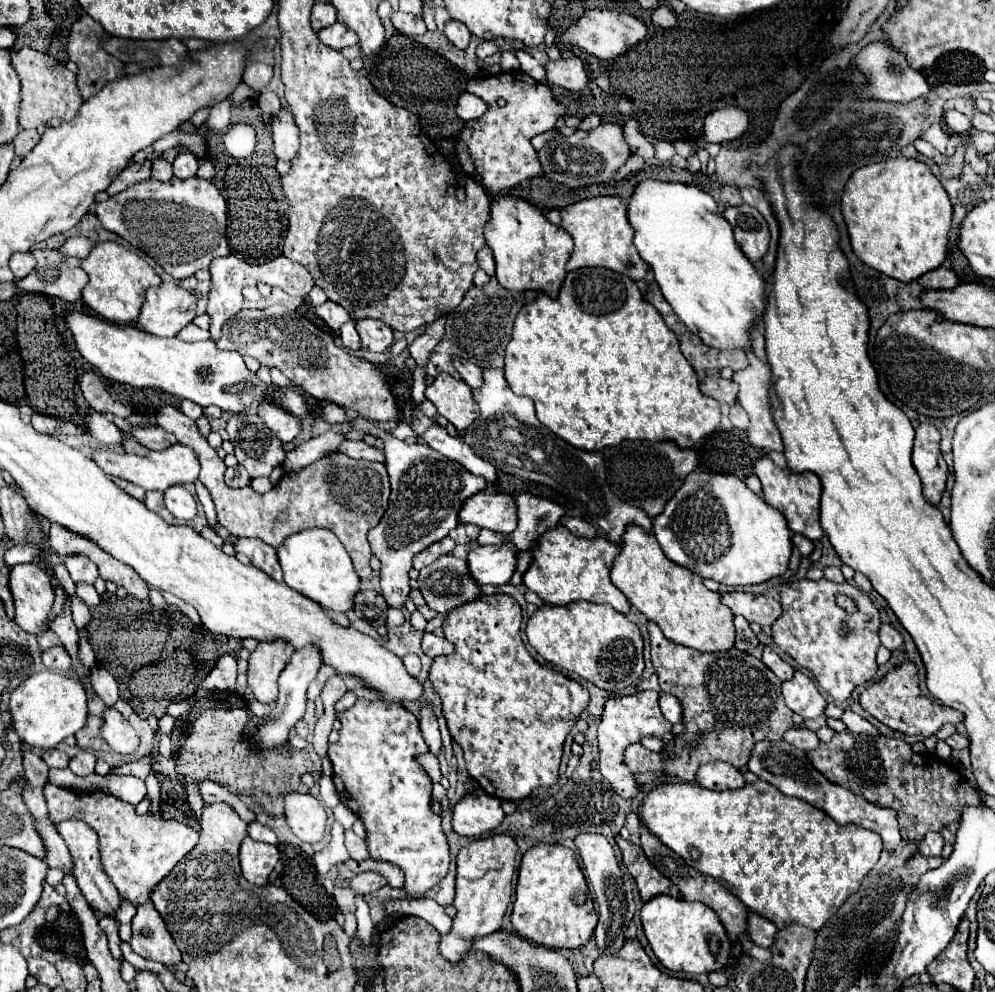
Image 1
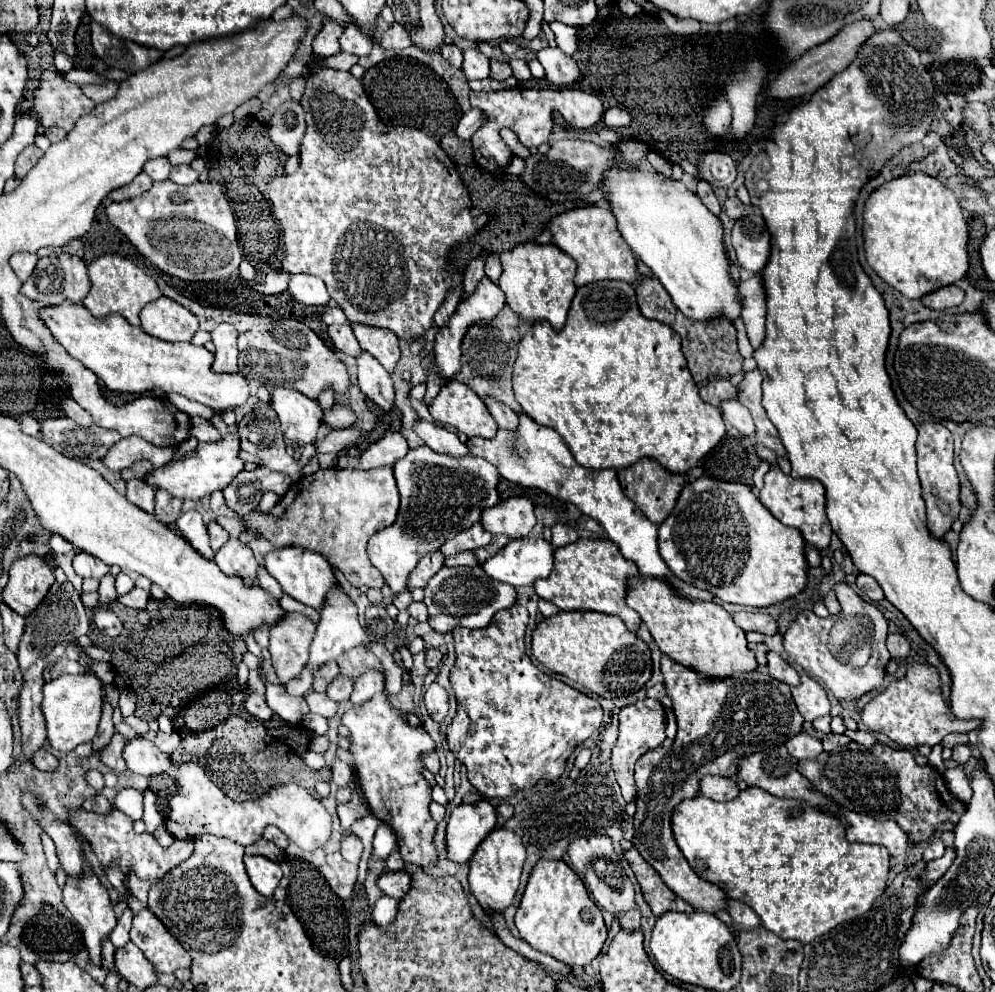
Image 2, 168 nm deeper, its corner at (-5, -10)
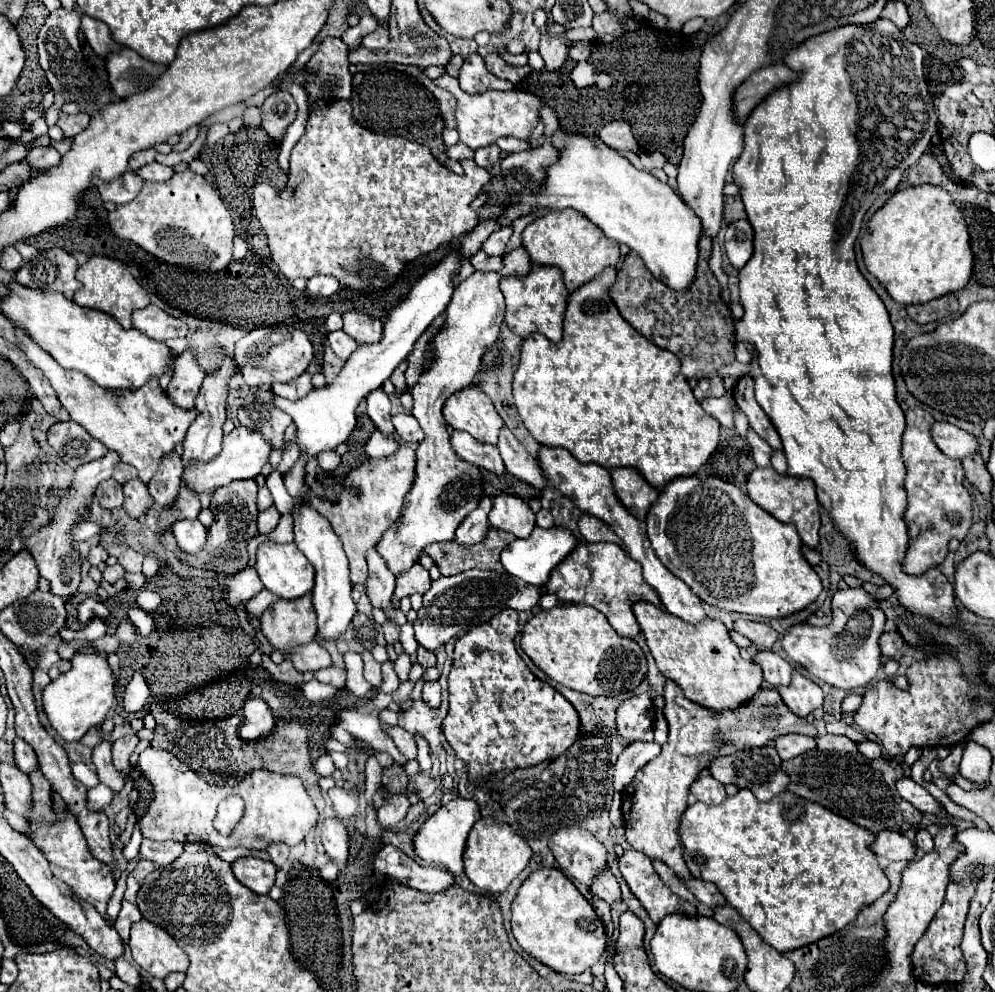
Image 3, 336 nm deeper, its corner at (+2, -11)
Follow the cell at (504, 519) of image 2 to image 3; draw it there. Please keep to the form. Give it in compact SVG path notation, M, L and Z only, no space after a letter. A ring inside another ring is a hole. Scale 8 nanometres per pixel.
M500 494L494 498L492 510L488 514L488 526L510 532L516 538L526 538L536 526L536 516L522 498L512 494Z

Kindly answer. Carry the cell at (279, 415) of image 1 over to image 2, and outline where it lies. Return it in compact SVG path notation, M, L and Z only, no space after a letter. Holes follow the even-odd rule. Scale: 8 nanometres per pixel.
M275 387L273 409L281 421L281 431L287 445L307 445L315 443L319 429L321 407L317 399L309 399L299 391L287 387Z

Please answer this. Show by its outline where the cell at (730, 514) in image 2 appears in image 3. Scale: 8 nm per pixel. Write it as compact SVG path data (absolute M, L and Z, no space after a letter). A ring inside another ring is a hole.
M720 478L672 480L652 504L646 524L660 562L716 608L780 618L804 610L822 592L818 574L800 552L796 528L778 522L738 486Z

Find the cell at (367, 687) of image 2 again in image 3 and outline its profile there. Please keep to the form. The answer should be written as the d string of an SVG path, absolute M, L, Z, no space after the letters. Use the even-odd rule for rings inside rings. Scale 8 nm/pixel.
M364 652L364 678L374 686L378 688L382 684L382 676L380 676L380 664L372 658L370 652Z

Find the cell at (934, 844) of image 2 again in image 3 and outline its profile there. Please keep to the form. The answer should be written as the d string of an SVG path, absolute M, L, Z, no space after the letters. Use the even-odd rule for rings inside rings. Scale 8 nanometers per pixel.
M918 830L916 832L916 848L920 852L924 852L924 854L928 854L934 848L934 842L932 842L930 832L926 832L926 830Z

